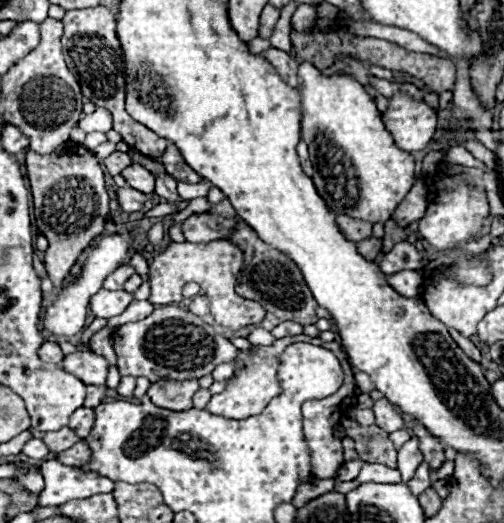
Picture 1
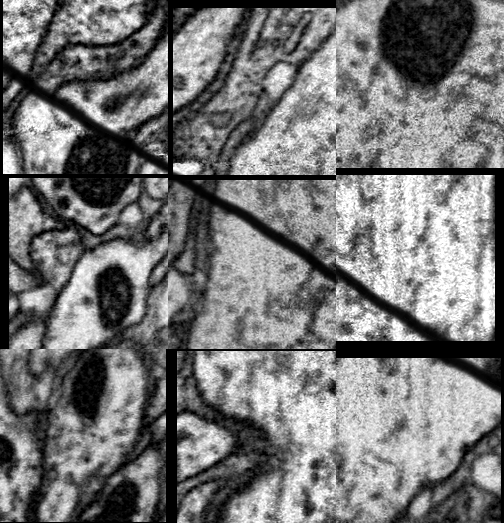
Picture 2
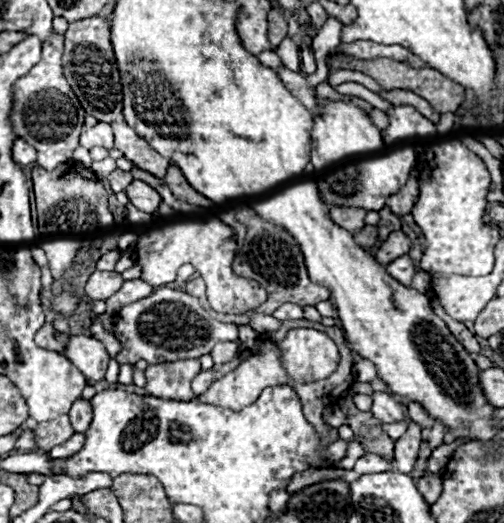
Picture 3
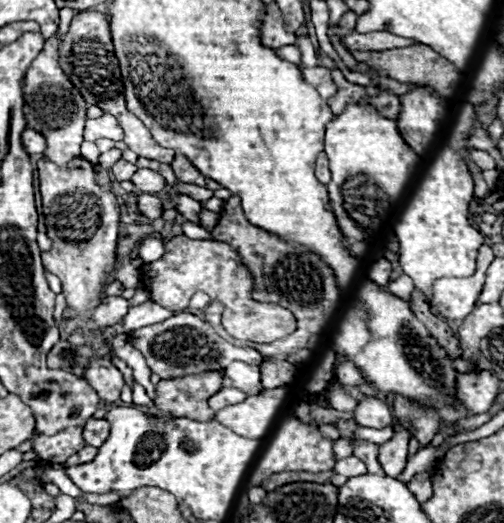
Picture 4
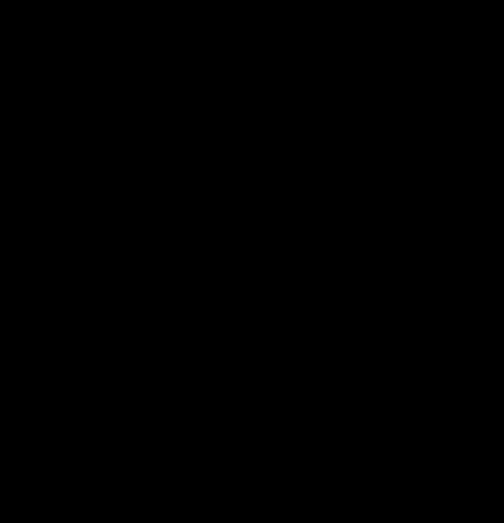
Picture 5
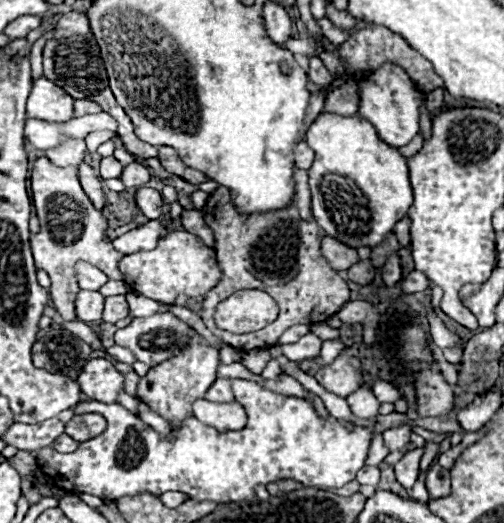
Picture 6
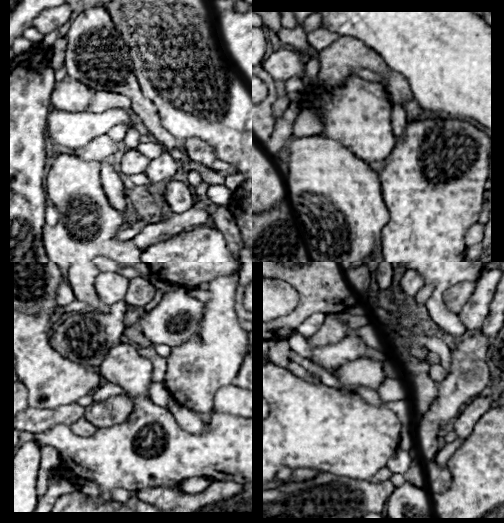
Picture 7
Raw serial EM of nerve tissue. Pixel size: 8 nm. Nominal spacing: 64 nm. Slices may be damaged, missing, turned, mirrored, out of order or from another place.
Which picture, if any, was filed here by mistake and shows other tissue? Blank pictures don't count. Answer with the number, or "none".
2

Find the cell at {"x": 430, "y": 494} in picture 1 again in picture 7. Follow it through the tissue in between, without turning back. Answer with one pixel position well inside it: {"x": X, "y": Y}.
{"x": 440, "y": 477}

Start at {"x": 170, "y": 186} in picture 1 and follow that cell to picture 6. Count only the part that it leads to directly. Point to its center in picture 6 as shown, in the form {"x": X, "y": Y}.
{"x": 193, "y": 221}

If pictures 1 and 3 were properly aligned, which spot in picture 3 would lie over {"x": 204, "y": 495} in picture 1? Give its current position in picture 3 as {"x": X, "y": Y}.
{"x": 202, "y": 487}

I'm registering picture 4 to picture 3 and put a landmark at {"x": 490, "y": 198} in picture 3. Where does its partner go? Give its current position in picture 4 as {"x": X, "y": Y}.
{"x": 470, "y": 202}

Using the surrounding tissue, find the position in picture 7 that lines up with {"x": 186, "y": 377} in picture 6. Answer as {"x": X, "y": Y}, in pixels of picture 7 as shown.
{"x": 211, "y": 361}

